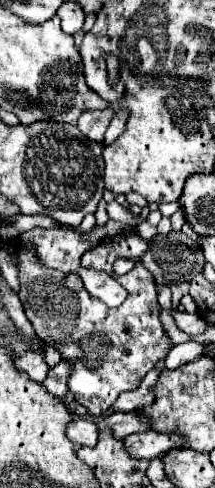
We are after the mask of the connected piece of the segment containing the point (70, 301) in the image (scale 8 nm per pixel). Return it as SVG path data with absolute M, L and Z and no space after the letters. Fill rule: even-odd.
M116 235L114 245L112 239L104 239L100 245L90 249L82 257L82 267L100 269L110 273L128 293L126 301L112 309L104 305L100 299L88 295L82 285L82 279L76 273L64 275L54 269L42 267L34 253L18 251L18 267L20 267L20 301L26 307L26 317L30 319L36 335L62 353L64 359L72 361L72 373L68 381L68 389L74 393L76 401L88 409L90 415L100 417L108 413L114 405L116 397L124 391L132 391L140 385L144 375L156 367L160 359L168 355L172 349L170 337L166 335L162 321L158 317L160 305L156 301L156 283L152 273L138 261L138 257L146 251L146 241L140 235ZM116 259L134 259L136 265L126 275L116 275L112 265Z

